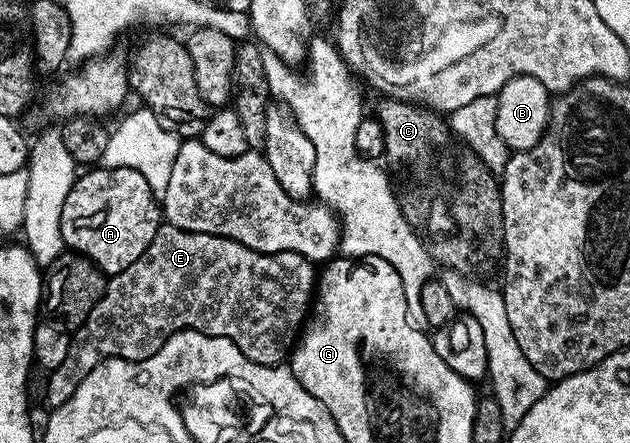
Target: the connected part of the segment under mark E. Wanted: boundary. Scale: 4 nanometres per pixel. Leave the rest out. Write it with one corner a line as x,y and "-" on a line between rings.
171,225
161,226
146,253
142,253
134,265
122,269
122,273
111,276
105,282
98,305
90,309
81,327
75,328
70,353
66,353
62,365
47,376
48,388
44,391
44,399
49,403
49,408
62,406
70,401
74,389
78,389
90,369
105,359
121,359
123,343
167,344
175,331
201,331
204,335
226,337
231,343
239,345
240,352
251,363
267,367
283,364
297,342
314,299
318,271
312,267
315,267
313,260
298,253
262,253
230,237
194,233

